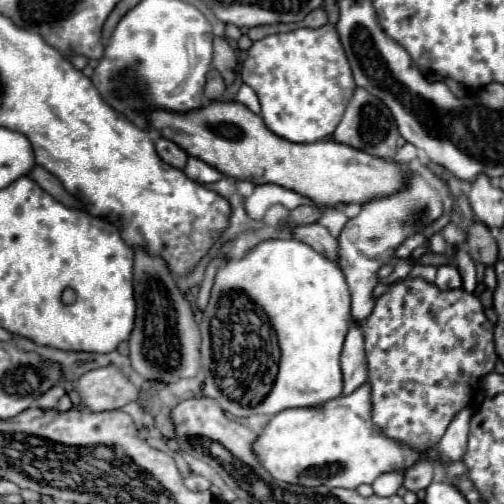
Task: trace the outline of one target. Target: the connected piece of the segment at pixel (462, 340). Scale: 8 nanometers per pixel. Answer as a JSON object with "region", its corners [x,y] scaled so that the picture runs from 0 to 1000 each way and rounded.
{"region":[[[839,552],[792,556],[772,563],[772,575],[744,595],[744,611],[716,639],[716,651],[724,663],[740,841],[764,865],[812,881],[819,893],[855,893],[875,873],[895,833],[935,802],[954,750],[978,738],[986,718],[978,643],[966,635],[950,591],[915,571],[867,575],[867,567]]]}

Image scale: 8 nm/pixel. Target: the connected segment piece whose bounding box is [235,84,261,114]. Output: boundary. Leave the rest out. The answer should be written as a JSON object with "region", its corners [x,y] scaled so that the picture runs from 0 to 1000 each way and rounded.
{"region":[[[478,167],[478,175],[474,175],[474,183],[470,183],[466,198],[470,198],[474,206],[486,206],[486,210],[490,210],[498,222],[506,222],[506,226],[514,226],[514,222],[518,222],[518,210],[514,210],[510,187],[506,187],[490,167]]]}

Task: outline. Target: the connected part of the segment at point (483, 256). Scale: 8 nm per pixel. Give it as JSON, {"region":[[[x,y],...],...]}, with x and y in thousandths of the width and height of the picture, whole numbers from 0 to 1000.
{"region":[[[938,440],[931,448],[923,496],[931,500],[931,508],[942,520],[954,520],[962,528],[982,528],[982,520],[990,516],[986,512],[986,480],[958,440]]]}

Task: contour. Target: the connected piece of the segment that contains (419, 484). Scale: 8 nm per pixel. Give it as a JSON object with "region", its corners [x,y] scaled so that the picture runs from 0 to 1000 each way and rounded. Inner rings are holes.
{"region":[[[839,909],[839,913],[823,917],[823,921],[804,937],[800,964],[804,964],[808,972],[831,976],[831,972],[843,972],[855,956],[859,956],[859,913]]]}

